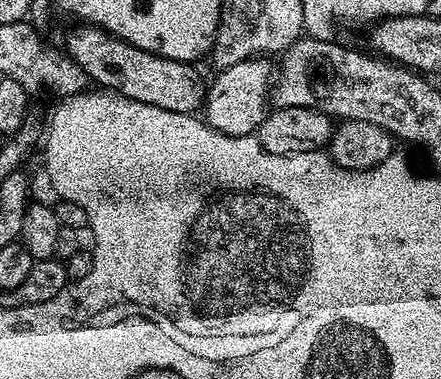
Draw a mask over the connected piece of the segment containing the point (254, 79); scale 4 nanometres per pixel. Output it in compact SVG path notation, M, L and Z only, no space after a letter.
M258 57L241 61L239 65L220 68L217 80L208 84L203 104L203 119L218 136L229 141L252 136L265 120L271 107L271 84L275 79L275 67L268 58Z

